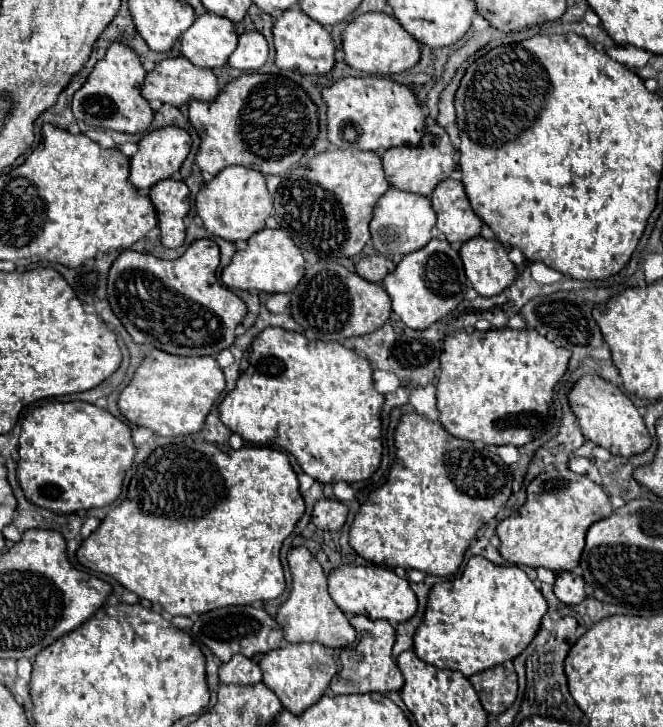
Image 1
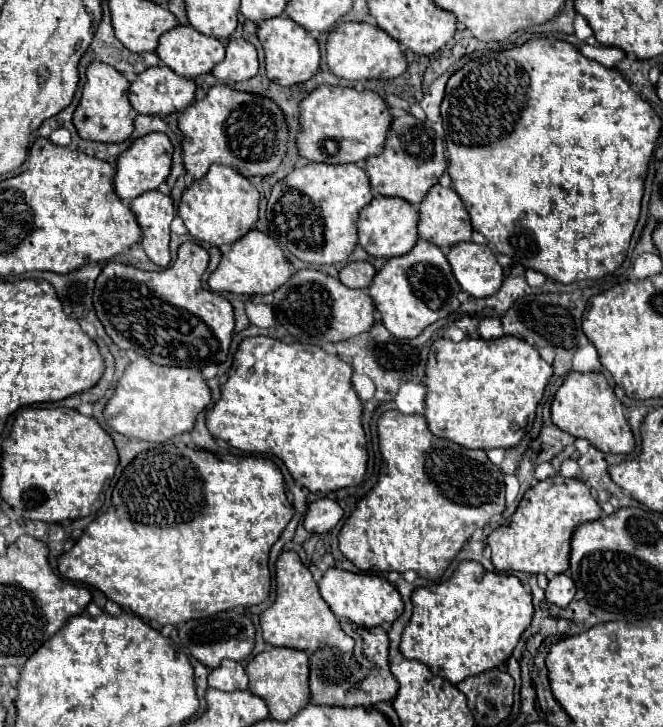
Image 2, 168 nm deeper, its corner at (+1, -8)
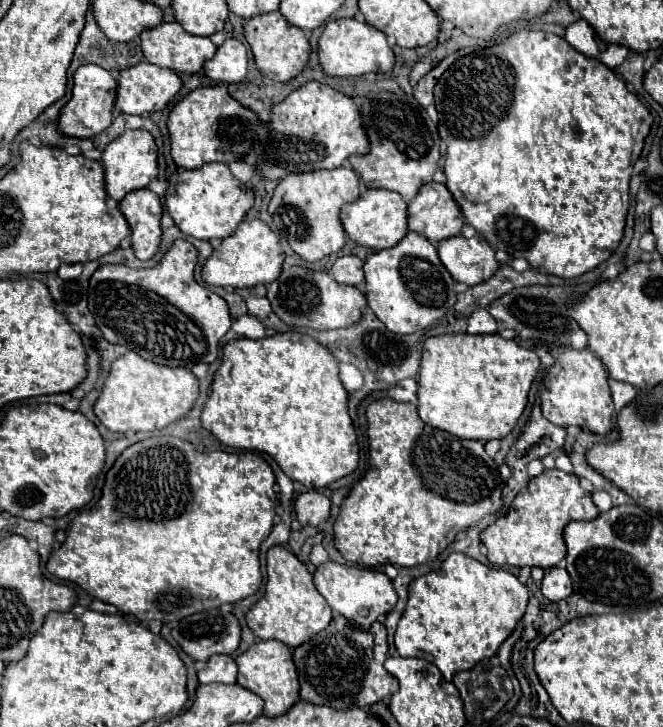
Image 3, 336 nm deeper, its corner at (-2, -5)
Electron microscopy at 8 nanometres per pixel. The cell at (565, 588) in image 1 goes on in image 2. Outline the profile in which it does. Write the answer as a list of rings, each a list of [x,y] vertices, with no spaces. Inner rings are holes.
[[[554,575],[550,577],[548,581],[548,587],[546,587],[546,599],[558,607],[568,607],[570,601],[574,599],[576,595],[576,587],[574,587],[574,581],[568,577],[568,575]]]

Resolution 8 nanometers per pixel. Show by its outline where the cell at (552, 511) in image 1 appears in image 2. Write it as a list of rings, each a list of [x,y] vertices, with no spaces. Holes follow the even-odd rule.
[[[562,475],[538,481],[530,487],[508,525],[494,529],[488,537],[492,549],[492,563],[498,571],[522,571],[532,575],[558,575],[570,567],[570,541],[578,525],[602,517],[598,501],[592,497],[590,487],[580,479],[566,479]]]

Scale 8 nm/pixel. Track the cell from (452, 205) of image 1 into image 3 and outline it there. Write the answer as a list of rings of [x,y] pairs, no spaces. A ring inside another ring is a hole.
[[[427,182],[407,206],[407,226],[437,244],[439,240],[461,234],[465,218],[451,192],[439,182]]]

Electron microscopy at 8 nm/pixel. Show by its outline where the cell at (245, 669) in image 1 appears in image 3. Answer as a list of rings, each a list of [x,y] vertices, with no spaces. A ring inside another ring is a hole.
[[[215,654],[207,662],[199,664],[197,668],[197,678],[201,684],[207,684],[207,682],[235,684],[235,674],[237,674],[237,664],[227,654]]]

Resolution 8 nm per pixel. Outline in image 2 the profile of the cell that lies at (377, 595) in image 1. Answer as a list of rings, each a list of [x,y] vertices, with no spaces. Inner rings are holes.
[[[328,569],[318,581],[322,599],[330,605],[336,617],[346,617],[360,627],[392,625],[402,613],[404,603],[398,589],[384,577],[374,573],[350,573],[344,569]]]

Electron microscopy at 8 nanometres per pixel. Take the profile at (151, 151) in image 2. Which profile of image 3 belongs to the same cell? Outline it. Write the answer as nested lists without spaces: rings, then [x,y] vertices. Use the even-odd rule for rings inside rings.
[[[125,130],[119,138],[109,142],[103,150],[101,164],[105,168],[105,190],[109,198],[121,202],[127,192],[145,188],[157,178],[157,146],[147,130]]]

